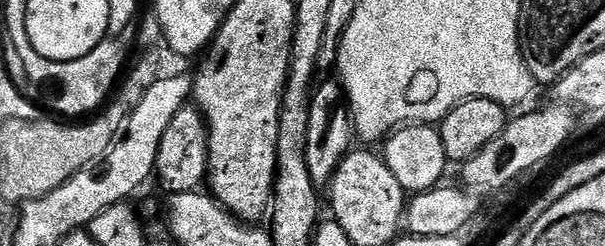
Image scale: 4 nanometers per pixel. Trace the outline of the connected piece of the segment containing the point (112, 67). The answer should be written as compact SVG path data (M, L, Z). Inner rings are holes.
M124 35L104 39L96 49L89 51L89 55L76 61L50 61L39 53L37 59L43 58L45 71L43 73L25 71L25 74L28 75L30 88L35 89L36 99L45 108L52 109L55 112L52 114L62 115L67 119L79 119L75 117L81 116L82 113L92 112L91 114L94 114L112 96L113 90L124 72L123 64L127 61L127 52L131 47L133 48L132 38ZM119 72L121 72L120 77ZM59 113L64 113L64 115Z

